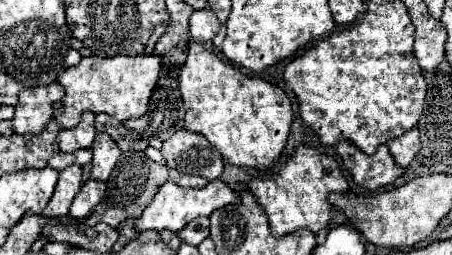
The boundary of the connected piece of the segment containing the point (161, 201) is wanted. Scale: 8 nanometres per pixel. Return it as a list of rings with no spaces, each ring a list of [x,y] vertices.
[[[214,180],[214,182],[208,182],[208,186],[204,186],[202,190],[194,190],[194,188],[180,188],[172,182],[168,184],[162,184],[154,196],[154,200],[150,202],[150,206],[142,212],[142,216],[136,220],[136,228],[138,232],[144,232],[144,230],[172,230],[172,232],[178,232],[182,230],[190,220],[198,218],[198,216],[210,216],[214,210],[218,208],[224,208],[226,204],[234,204],[234,202],[240,202],[240,196],[230,190],[222,180]]]

